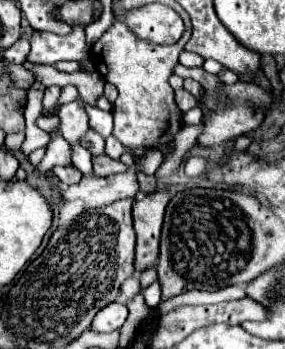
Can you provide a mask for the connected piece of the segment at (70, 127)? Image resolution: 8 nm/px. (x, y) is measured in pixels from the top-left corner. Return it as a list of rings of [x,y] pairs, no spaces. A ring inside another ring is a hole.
[[[77,100],[62,105],[58,117],[61,120],[59,130],[67,142],[79,142],[89,128],[89,116],[85,114],[83,104]]]

